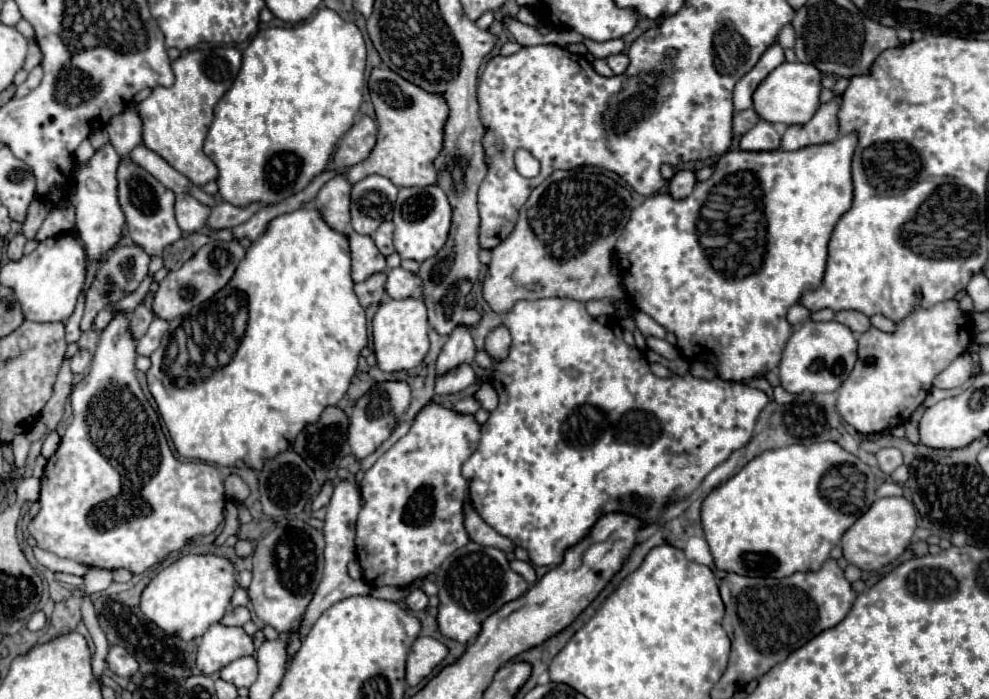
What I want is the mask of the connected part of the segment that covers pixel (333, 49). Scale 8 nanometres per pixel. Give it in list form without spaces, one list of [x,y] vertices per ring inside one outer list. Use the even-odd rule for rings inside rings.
[[[320,8],[314,18],[310,18],[308,22],[290,26],[290,28],[266,28],[260,30],[248,44],[248,48],[242,52],[242,68],[232,84],[232,88],[218,100],[216,108],[214,108],[214,122],[210,126],[210,132],[206,136],[204,142],[204,152],[208,158],[214,160],[214,164],[220,170],[218,176],[218,186],[220,186],[220,196],[224,198],[224,202],[232,202],[234,206],[248,206],[248,202],[262,202],[262,204],[276,204],[296,192],[300,192],[302,188],[308,186],[308,182],[318,176],[324,168],[326,162],[336,146],[336,142],[352,128],[354,124],[354,112],[358,112],[360,104],[362,104],[362,92],[364,92],[364,70],[366,70],[366,46],[364,46],[364,38],[362,32],[358,30],[358,26],[354,22],[346,22],[342,20],[334,10],[330,8]]]

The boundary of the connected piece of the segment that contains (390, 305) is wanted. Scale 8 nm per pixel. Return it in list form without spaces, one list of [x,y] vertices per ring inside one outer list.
[[[404,298],[404,300],[386,300],[378,306],[372,320],[374,334],[374,354],[378,368],[384,372],[398,372],[416,368],[430,350],[428,340],[428,316],[422,298]]]

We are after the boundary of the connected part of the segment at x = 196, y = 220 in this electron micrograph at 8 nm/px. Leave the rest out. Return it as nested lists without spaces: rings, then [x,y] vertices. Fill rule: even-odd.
[[[190,194],[176,196],[176,222],[184,232],[196,232],[206,226],[210,216],[210,206],[198,202]]]

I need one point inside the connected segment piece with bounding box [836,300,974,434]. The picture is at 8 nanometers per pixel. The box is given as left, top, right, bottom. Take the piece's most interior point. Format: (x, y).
(893, 374)

